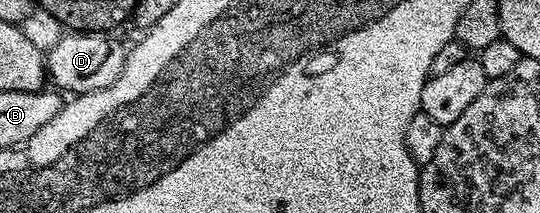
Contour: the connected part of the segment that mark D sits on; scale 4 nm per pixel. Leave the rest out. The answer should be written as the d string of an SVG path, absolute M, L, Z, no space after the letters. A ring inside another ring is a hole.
M104 32L67 33L47 51L45 66L48 78L61 91L71 95L96 92L108 88L117 77L127 60L128 48L122 47L112 34Z

